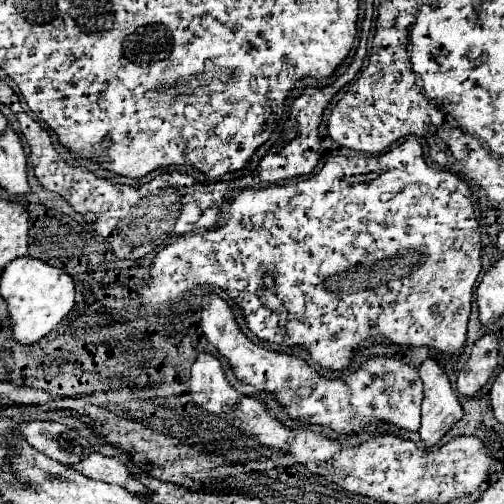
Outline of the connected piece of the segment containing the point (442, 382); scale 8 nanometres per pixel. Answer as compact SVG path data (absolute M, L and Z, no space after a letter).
M426 358L418 372L424 382L422 424L418 434L426 446L436 446L440 438L462 418L464 410L450 386L446 372L436 360Z

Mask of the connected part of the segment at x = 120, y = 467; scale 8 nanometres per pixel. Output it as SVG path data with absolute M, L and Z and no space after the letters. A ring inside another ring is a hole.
M94 452L88 458L80 460L74 468L88 478L96 478L96 480L108 482L108 484L118 484L122 488L132 490L134 494L146 494L148 492L146 486L138 478L134 478L130 468L112 456L102 456L102 454Z

